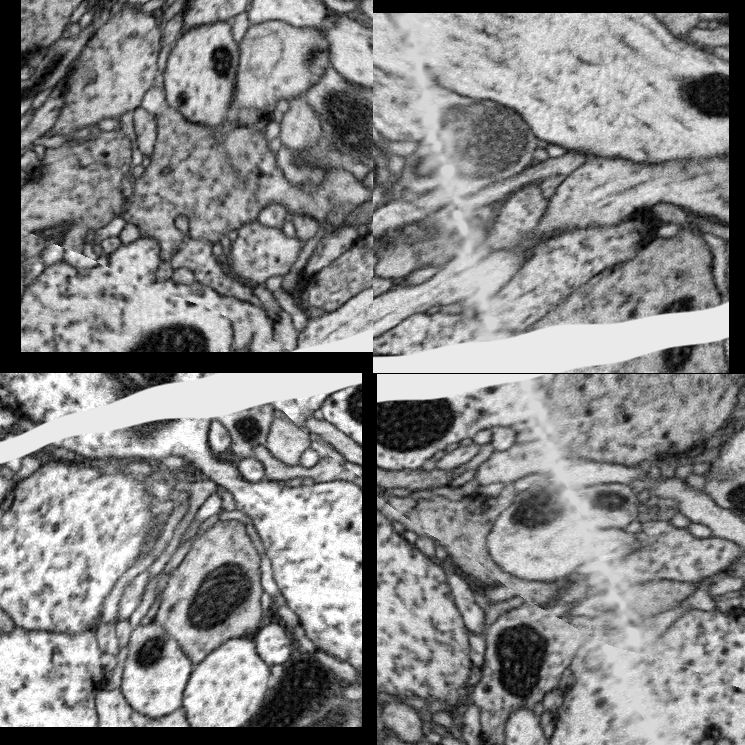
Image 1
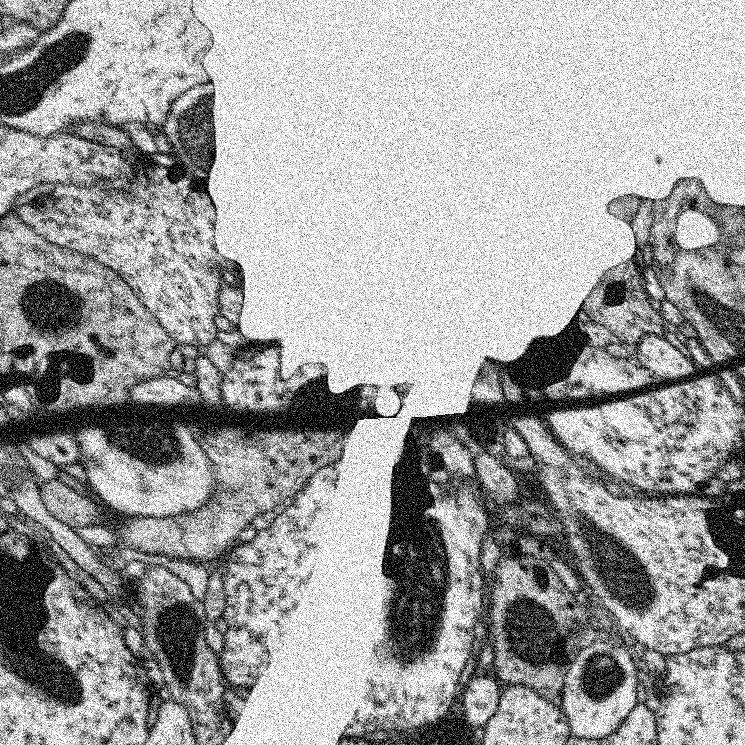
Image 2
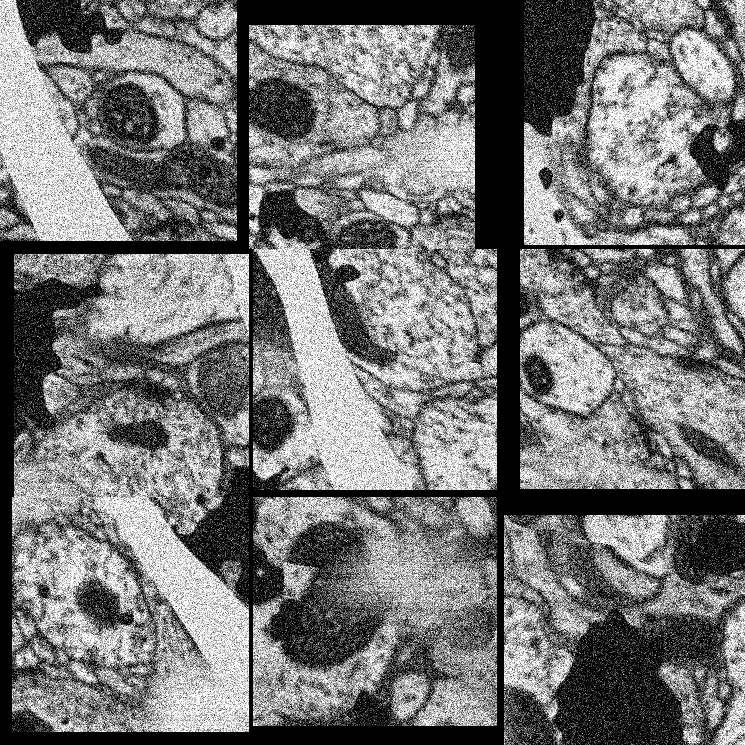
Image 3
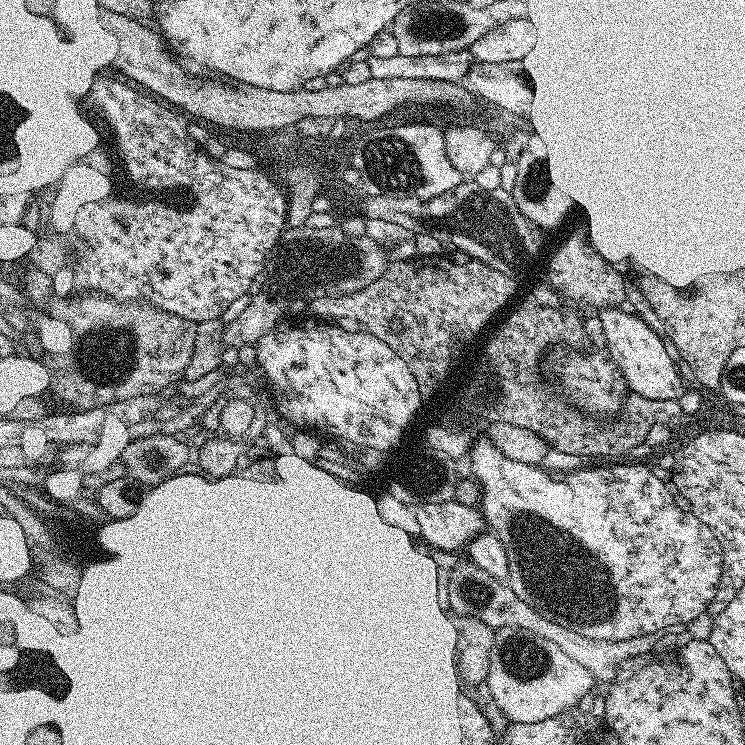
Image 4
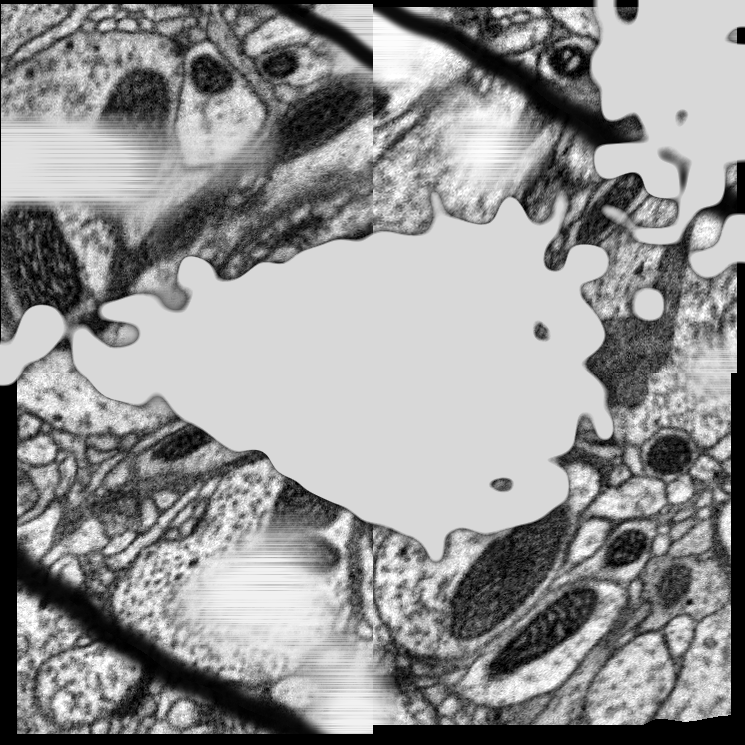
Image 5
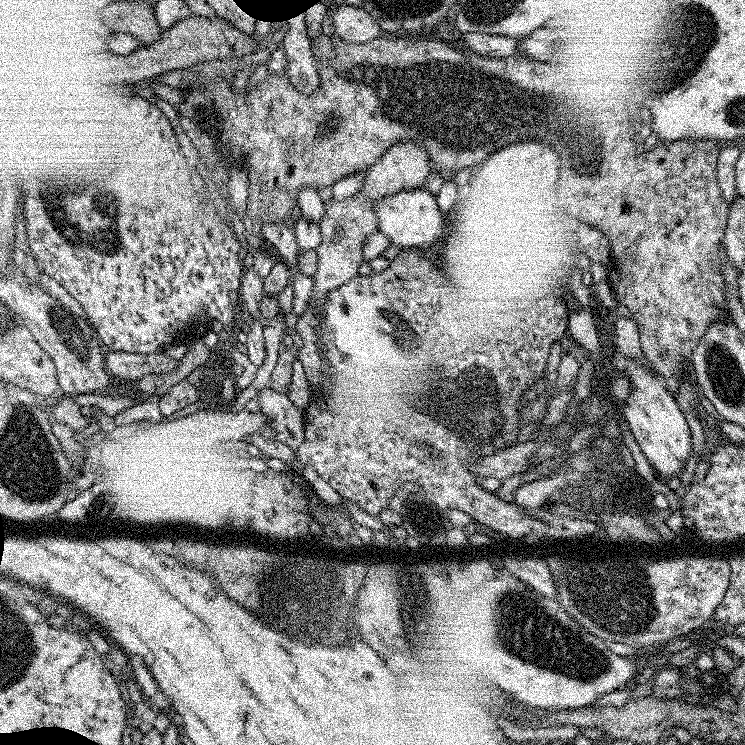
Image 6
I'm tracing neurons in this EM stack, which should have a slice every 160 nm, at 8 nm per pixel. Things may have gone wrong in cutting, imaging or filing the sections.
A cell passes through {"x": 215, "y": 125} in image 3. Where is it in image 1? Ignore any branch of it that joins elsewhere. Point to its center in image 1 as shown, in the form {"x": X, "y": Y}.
{"x": 300, "y": 125}

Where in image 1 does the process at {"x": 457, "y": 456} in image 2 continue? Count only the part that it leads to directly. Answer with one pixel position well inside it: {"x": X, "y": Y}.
{"x": 285, "y": 441}

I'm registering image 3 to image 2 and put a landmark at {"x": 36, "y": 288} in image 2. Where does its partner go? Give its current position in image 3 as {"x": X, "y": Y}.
{"x": 254, "y": 83}

